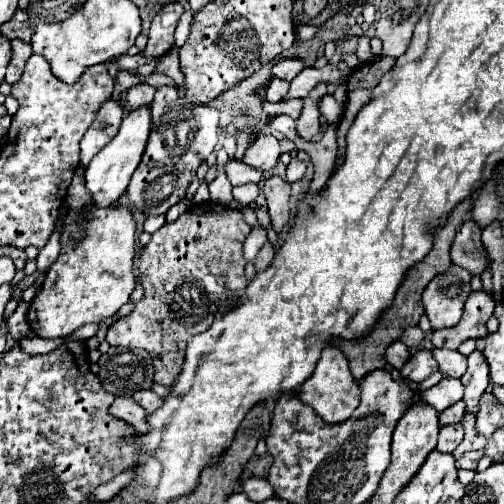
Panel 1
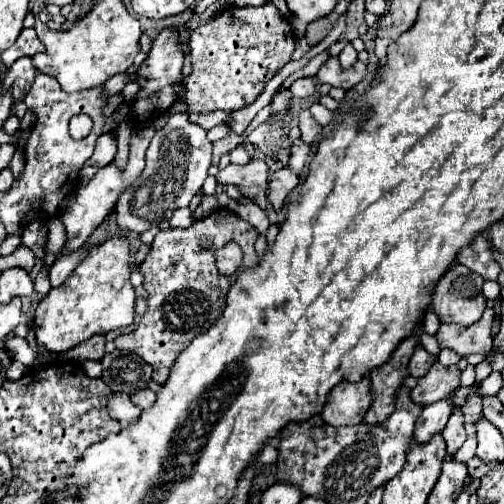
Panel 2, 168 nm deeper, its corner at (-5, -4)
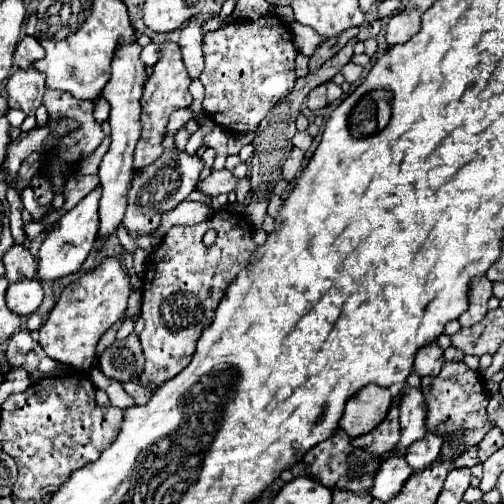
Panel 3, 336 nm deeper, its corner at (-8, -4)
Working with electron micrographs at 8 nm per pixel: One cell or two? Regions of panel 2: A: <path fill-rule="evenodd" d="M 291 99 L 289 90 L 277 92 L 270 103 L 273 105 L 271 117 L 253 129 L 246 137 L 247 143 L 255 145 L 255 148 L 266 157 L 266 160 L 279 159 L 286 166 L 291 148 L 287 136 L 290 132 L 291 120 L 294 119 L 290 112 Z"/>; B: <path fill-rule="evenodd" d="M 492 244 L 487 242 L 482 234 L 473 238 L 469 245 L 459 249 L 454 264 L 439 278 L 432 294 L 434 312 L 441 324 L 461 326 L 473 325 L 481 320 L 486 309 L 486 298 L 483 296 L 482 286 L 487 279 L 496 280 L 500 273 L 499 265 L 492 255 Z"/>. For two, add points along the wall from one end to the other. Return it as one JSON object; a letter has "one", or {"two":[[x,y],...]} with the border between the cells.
{"A":"one","B":{"two":[[455,262],[459,262],[472,269],[485,280]]}}

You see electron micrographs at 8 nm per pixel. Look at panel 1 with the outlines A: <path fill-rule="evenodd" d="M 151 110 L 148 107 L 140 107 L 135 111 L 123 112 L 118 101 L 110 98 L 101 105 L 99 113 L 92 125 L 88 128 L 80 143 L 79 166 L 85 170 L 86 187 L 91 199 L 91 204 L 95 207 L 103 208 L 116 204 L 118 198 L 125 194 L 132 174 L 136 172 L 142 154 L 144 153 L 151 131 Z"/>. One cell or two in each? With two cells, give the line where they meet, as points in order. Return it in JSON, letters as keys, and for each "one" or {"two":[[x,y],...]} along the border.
{"A":{"two":[[126,113],[115,135],[88,162],[84,169]]}}

